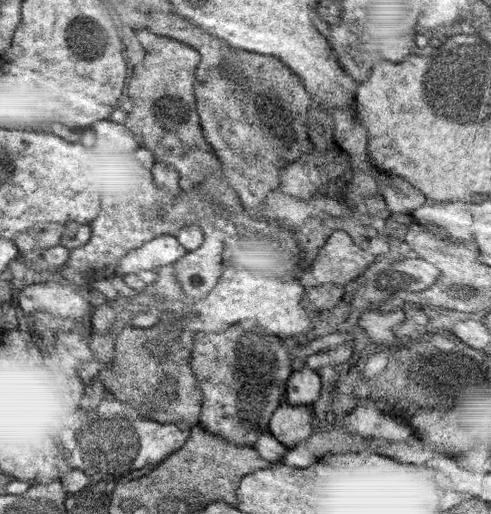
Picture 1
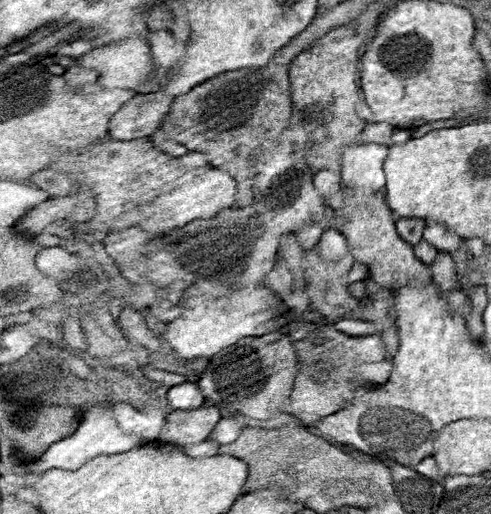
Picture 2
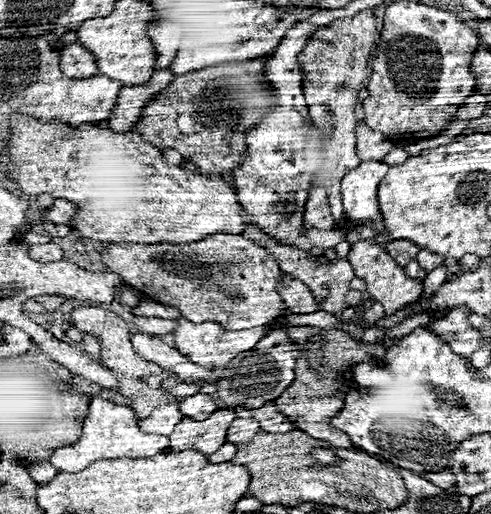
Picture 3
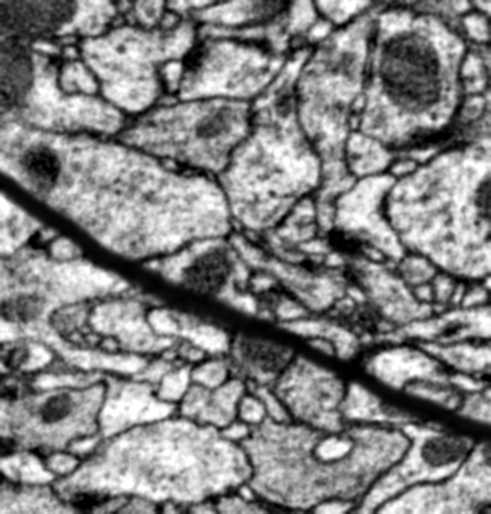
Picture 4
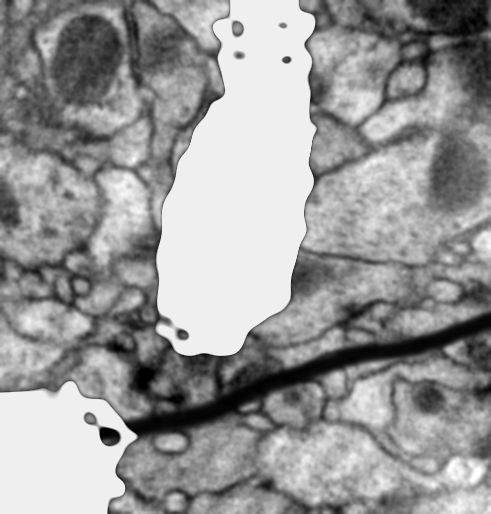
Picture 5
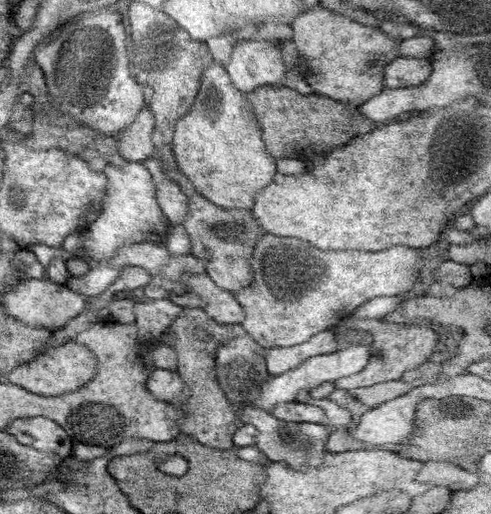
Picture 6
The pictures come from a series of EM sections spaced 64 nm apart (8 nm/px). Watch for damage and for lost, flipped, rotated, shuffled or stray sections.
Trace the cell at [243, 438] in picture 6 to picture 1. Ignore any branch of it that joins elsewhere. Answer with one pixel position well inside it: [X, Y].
[270, 449]

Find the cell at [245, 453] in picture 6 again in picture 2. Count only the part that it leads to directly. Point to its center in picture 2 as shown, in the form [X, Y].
[204, 448]

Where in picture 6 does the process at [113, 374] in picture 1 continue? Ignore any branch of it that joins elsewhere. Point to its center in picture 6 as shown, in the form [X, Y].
[213, 420]

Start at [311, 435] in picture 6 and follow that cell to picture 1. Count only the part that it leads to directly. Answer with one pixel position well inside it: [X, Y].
[289, 424]

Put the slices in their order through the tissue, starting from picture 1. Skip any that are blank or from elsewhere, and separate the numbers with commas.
1, 2, 3, 4, 5, 6

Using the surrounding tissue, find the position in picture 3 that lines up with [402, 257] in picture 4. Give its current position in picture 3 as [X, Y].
[392, 242]

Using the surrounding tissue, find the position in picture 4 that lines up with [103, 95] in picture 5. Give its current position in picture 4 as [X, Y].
[395, 106]

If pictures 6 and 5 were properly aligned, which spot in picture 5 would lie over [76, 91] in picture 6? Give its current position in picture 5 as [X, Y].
[74, 85]

